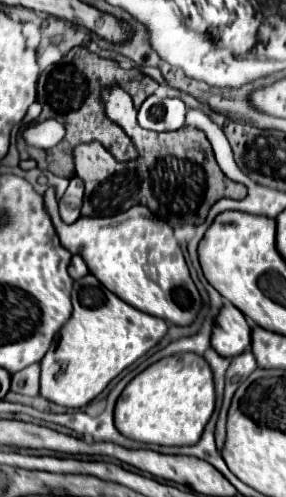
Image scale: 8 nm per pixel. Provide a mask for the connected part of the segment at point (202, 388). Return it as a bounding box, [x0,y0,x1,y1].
[115,352,215,446]

